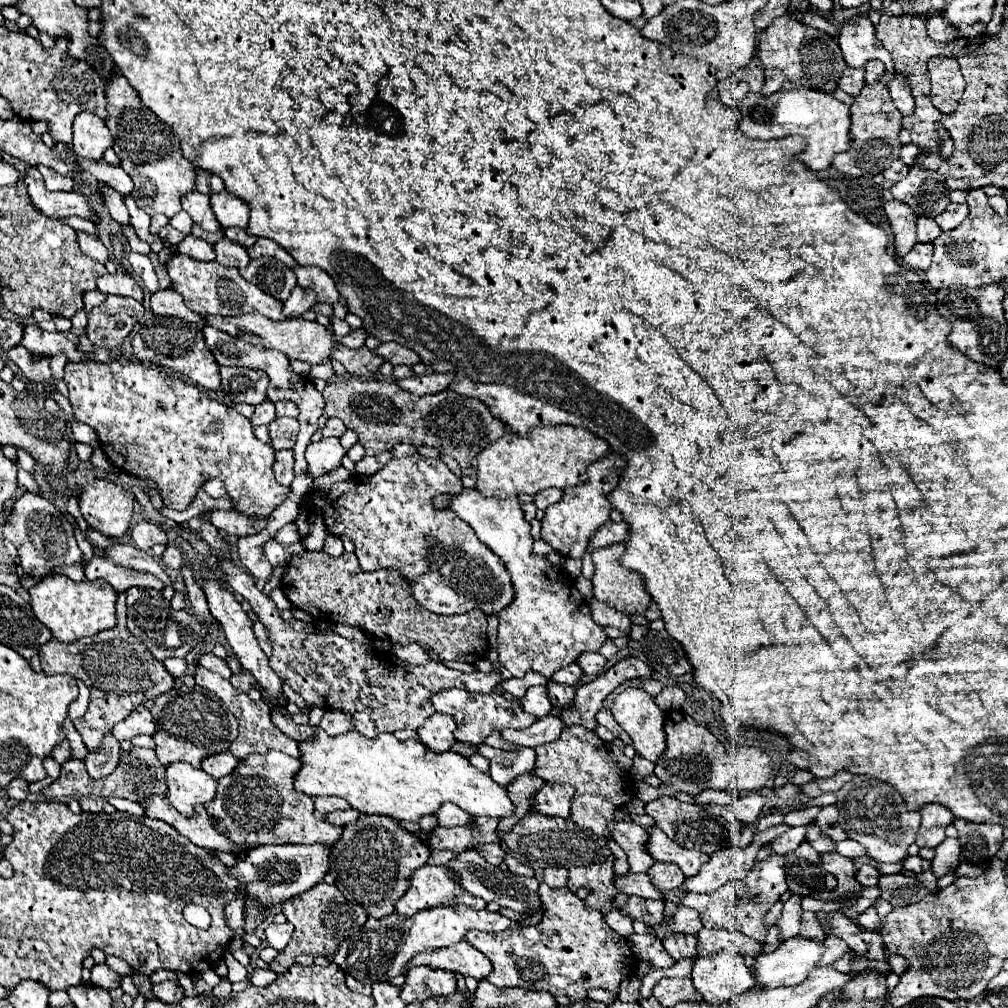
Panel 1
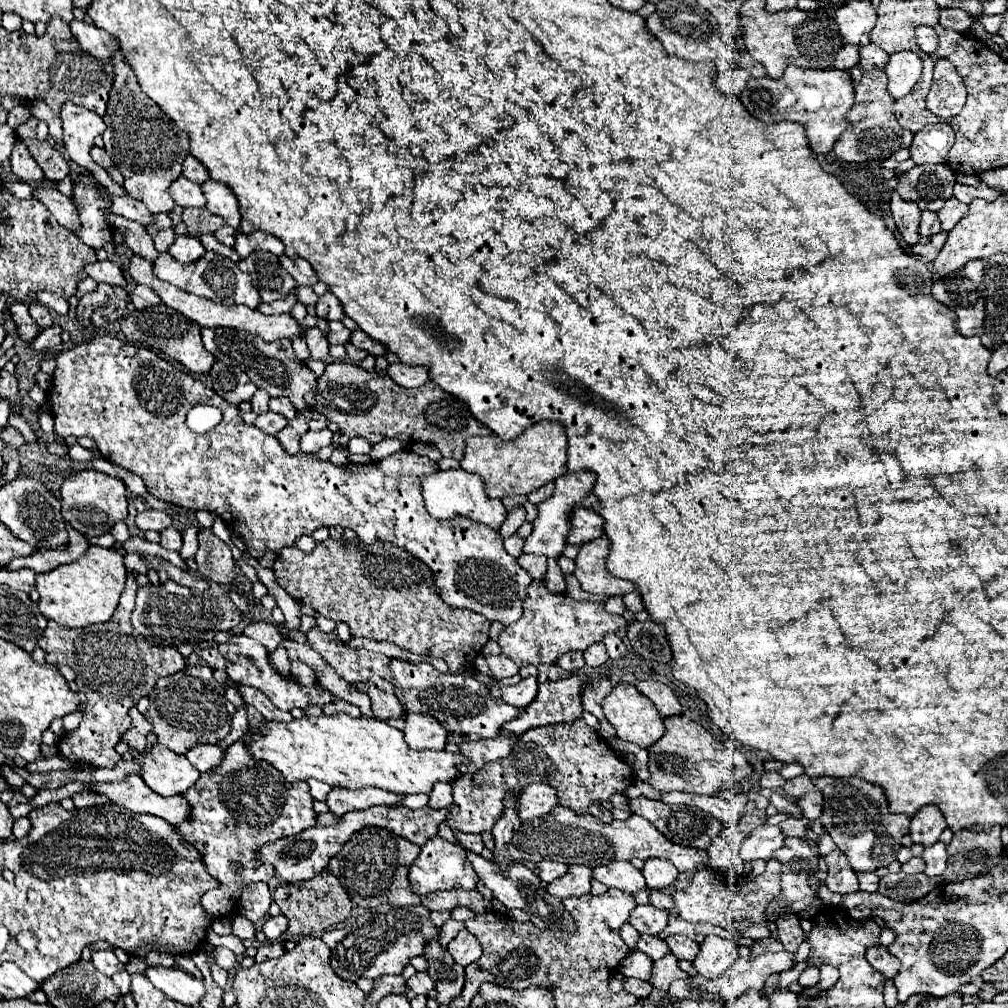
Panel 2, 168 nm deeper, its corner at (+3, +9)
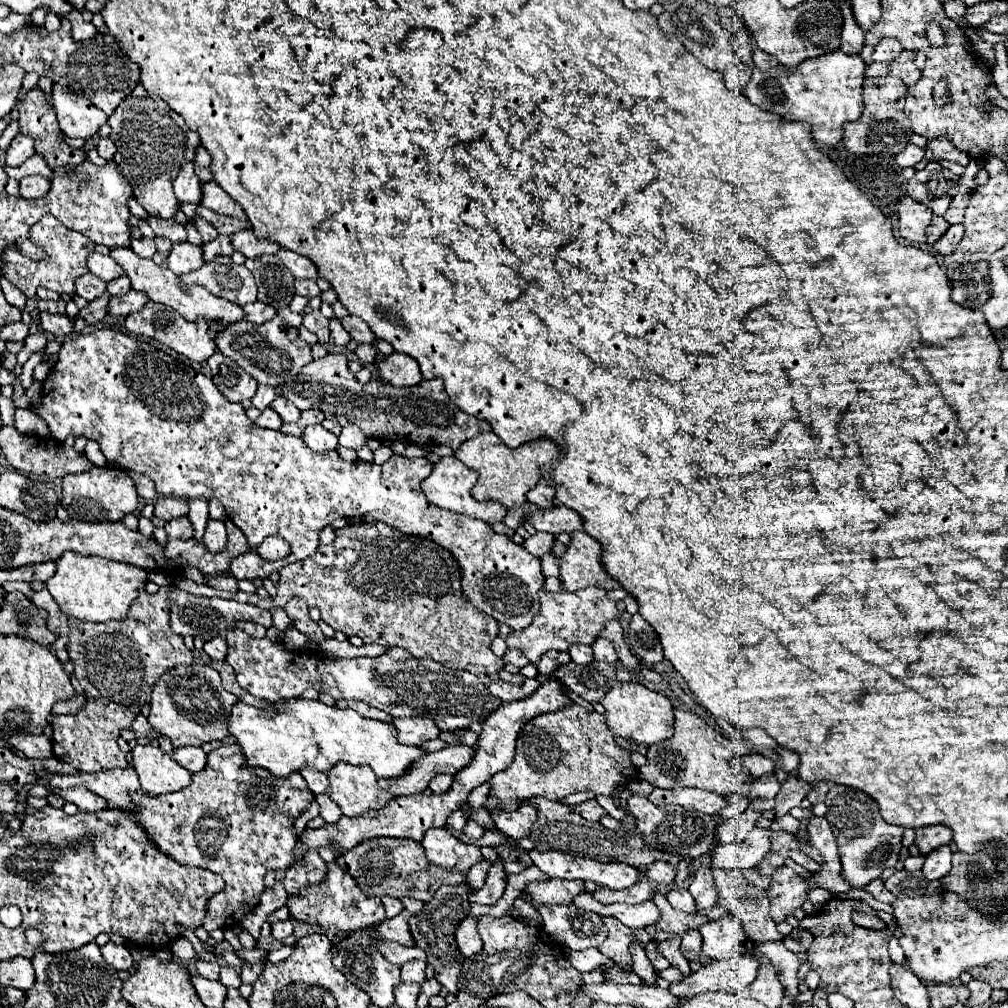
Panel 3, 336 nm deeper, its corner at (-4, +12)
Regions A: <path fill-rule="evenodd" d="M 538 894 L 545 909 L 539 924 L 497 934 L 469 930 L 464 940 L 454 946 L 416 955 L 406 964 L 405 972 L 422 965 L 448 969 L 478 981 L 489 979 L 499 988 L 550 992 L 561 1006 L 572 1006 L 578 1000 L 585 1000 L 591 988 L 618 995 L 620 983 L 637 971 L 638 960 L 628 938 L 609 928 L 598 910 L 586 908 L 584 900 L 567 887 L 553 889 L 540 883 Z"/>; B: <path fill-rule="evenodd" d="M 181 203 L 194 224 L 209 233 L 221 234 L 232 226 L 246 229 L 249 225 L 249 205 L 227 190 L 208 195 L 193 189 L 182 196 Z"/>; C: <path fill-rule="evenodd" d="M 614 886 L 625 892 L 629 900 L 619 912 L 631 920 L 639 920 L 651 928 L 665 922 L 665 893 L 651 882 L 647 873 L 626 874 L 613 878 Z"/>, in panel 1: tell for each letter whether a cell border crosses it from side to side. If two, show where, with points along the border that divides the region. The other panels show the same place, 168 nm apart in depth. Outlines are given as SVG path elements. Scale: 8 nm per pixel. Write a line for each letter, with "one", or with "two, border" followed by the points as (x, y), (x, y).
A: two, border (464, 940), (479, 950), (491, 964), (492, 969), (487, 976), (488, 978)
B: two, border (210, 195), (209, 206), (217, 221), (225, 229)
C: two, border (629, 896), (634, 894), (644, 899), (663, 900)

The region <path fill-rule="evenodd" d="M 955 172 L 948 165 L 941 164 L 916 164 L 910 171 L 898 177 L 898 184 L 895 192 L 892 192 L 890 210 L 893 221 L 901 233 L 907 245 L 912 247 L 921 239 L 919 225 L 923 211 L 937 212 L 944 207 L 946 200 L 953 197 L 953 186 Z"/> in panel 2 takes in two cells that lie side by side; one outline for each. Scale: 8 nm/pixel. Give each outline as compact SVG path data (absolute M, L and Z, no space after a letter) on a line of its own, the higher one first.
M916 164L898 177L895 192L923 211L937 212L953 197L955 172L948 165Z
M892 192L891 197L889 206L893 221L905 243L912 247L921 239L919 225L922 210L917 207L916 203L901 199L896 192Z

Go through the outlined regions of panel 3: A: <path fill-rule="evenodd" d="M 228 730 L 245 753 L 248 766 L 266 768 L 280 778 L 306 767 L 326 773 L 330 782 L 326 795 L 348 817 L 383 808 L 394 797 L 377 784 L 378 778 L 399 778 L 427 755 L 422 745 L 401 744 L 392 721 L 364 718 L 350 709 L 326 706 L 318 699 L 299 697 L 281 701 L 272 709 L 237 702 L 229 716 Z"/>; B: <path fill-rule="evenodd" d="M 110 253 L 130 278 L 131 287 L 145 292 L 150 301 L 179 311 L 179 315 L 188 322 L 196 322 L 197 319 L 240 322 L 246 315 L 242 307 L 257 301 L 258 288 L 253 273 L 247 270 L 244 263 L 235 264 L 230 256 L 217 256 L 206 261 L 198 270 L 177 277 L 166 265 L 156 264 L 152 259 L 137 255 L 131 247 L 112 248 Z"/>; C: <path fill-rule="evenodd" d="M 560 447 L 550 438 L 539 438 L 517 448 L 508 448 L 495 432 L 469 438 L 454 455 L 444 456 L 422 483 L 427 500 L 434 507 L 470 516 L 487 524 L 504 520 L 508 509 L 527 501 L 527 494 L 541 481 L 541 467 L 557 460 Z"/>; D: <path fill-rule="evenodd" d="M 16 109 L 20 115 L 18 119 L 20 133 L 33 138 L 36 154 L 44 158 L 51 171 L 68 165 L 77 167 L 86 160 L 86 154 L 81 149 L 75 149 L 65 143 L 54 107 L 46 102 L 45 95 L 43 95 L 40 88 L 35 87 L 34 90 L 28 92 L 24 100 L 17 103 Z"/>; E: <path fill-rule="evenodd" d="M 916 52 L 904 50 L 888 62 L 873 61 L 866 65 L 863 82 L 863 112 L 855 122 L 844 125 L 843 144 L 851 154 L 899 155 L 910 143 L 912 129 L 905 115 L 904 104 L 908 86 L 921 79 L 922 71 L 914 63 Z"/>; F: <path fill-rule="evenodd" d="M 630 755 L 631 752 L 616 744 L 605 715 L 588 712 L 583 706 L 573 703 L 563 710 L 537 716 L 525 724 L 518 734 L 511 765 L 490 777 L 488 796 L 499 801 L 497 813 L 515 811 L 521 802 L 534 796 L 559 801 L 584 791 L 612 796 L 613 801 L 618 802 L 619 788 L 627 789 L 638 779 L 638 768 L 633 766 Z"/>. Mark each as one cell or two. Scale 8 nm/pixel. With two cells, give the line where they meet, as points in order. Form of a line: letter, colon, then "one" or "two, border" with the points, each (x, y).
A: two, border (326, 773), (337, 762), (345, 762), (355, 765), (365, 764), (378, 777)
B: two, border (178, 277), (183, 284), (198, 284), (218, 297), (237, 303), (241, 307)
C: two, border (453, 455), (477, 472), (472, 495), (480, 500), (493, 499), (507, 509)
D: one
E: two, border (865, 77), (897, 76), (907, 87)
F: one

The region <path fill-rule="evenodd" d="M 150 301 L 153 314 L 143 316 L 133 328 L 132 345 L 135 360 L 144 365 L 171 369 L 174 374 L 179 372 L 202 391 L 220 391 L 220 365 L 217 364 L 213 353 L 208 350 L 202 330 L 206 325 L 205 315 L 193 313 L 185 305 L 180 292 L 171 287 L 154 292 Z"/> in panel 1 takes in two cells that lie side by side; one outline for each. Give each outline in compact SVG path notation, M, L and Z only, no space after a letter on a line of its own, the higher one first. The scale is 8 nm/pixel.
M169 287L166 290L159 289L151 296L150 309L154 315L158 316L171 316L181 318L181 320L196 324L202 329L206 325L205 315L197 314L185 305L180 292L176 292L173 288Z
M147 314L133 328L132 345L134 358L138 363L168 368L174 374L179 372L202 391L220 391L220 365L206 346L202 328L196 324L187 323L177 317Z

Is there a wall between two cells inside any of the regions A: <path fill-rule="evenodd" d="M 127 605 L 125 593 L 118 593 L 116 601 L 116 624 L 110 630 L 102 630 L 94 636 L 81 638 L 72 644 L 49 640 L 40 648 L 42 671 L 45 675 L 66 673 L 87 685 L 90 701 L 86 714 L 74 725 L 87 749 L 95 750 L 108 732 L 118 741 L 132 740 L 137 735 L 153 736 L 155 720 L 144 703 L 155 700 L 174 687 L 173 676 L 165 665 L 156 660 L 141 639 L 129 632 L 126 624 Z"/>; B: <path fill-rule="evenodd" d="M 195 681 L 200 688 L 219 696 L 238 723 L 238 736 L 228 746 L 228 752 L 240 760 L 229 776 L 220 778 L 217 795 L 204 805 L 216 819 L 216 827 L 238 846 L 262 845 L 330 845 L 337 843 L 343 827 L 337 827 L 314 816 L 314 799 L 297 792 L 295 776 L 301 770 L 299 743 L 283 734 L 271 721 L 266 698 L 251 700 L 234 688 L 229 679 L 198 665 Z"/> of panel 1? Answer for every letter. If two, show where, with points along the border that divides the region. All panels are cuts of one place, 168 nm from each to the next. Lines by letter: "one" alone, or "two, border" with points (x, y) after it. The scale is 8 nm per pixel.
A: two, border (143, 704), (139, 704), (124, 719), (119, 721), (112, 728), (112, 731)
B: two, border (299, 758), (271, 749), (265, 753), (250, 753), (240, 761)

